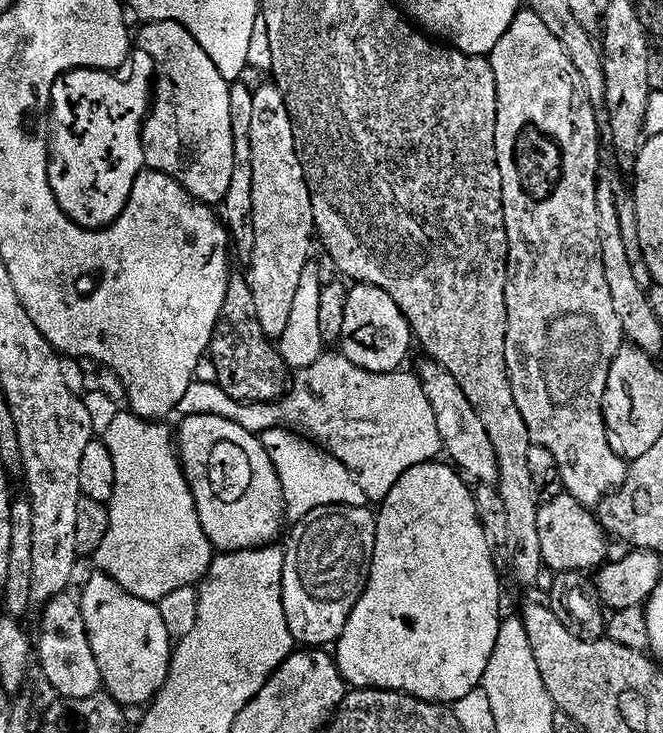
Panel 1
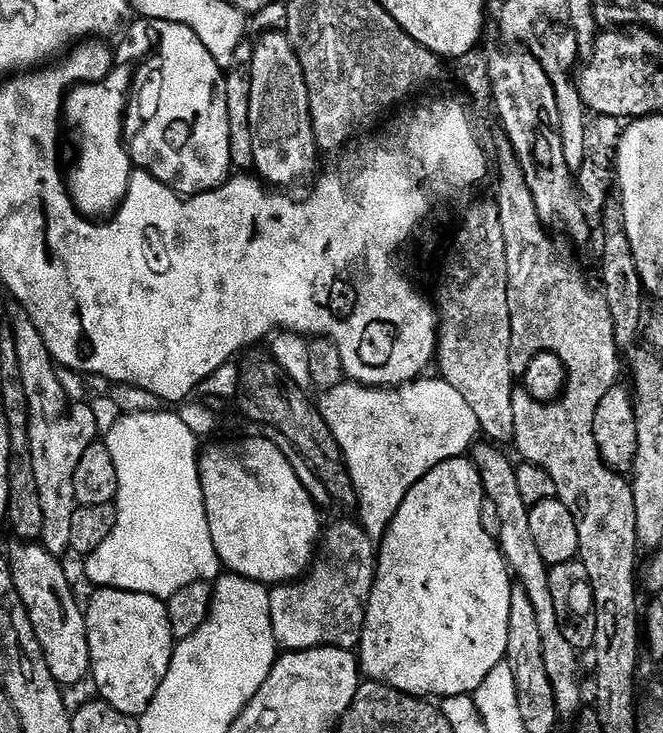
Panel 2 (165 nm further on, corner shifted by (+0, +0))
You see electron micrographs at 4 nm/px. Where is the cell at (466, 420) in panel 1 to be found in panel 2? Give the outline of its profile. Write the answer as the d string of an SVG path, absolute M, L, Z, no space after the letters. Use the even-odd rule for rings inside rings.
M492 442L477 443L474 448L474 463L480 471L484 482L484 494L489 505L496 507L496 516L500 519L498 543L508 567L522 583L523 591L528 593L534 610L538 614L538 626L542 634L542 648L545 650L546 670L553 692L556 695L557 710L561 717L575 717L582 708L580 703L580 660L576 657L577 645L566 642L566 634L560 625L558 614L554 610L554 594L550 594L550 578L548 565L538 554L538 546L534 546L534 534L530 530L530 505L522 498L518 488L517 465L504 452L499 452Z

